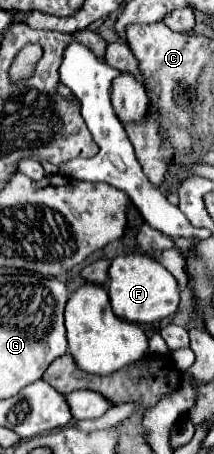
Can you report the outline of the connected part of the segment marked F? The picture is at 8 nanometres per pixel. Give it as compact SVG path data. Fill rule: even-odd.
M127 253L113 259L109 269L109 299L113 313L125 321L149 325L175 313L179 305L179 287L175 289L175 277L159 263L141 253Z

